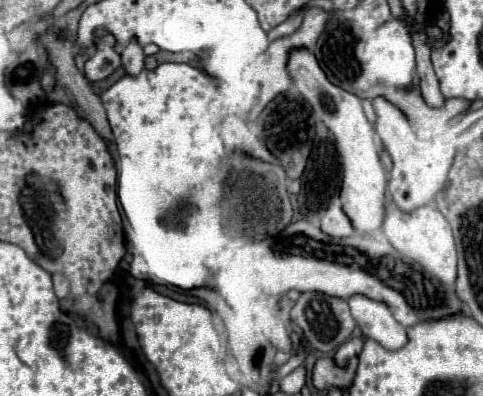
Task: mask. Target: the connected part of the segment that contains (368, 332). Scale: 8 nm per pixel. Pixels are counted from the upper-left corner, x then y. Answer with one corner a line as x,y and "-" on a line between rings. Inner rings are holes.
353,295
347,299
353,319
361,327
363,335
375,339
385,349
401,349
407,343
405,327
391,315
385,303
367,299
363,295

